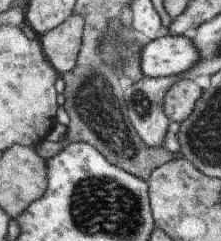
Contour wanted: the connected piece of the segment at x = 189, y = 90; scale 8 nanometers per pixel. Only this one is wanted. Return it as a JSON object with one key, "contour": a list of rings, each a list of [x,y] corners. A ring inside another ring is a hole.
{"contour":[[[192,79],[178,80],[165,96],[163,107],[169,120],[180,124],[184,122],[194,112],[203,93]]]}

